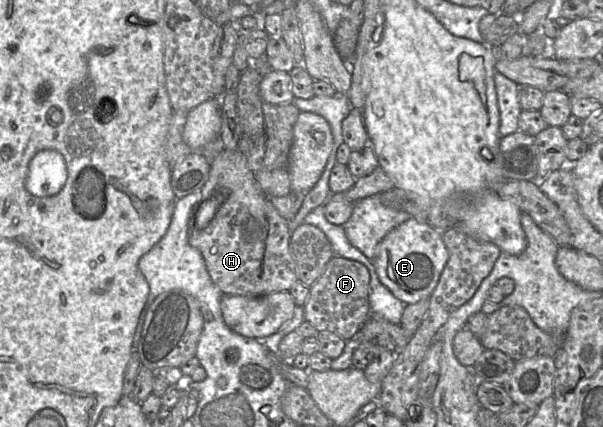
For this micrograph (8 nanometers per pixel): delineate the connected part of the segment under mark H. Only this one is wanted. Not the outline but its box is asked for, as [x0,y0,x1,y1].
[189,149,298,297]

